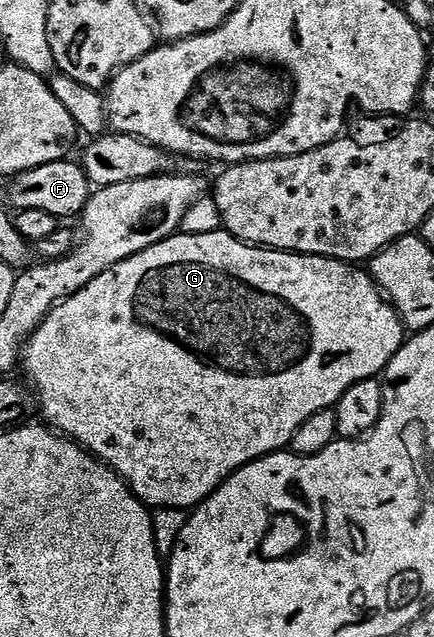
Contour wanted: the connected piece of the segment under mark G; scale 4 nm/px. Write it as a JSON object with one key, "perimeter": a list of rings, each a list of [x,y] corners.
{"perimeter":[[[225,229],[204,236],[179,232],[100,272],[100,276],[80,288],[80,292],[57,303],[35,334],[30,335],[26,349],[22,351],[20,370],[26,373],[25,381],[36,395],[37,409],[39,406],[46,417],[43,418],[45,425],[77,442],[82,449],[113,468],[130,486],[130,491],[147,506],[171,506],[189,511],[216,493],[241,466],[268,454],[285,451],[300,424],[304,424],[308,416],[316,416],[316,412],[333,410],[352,384],[378,378],[407,337],[402,317],[378,289],[377,282],[357,265],[315,254],[291,254],[289,250],[252,246],[233,238]]]}

